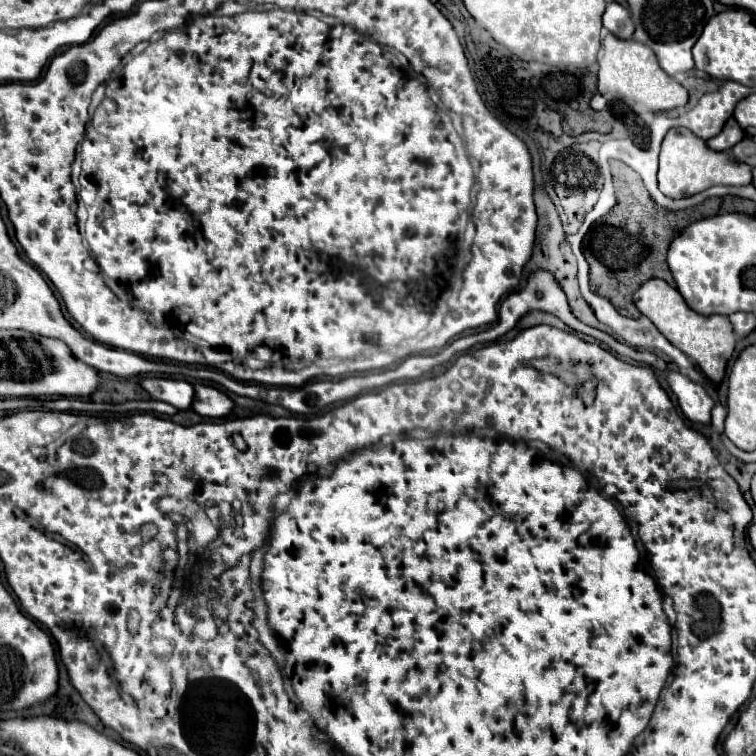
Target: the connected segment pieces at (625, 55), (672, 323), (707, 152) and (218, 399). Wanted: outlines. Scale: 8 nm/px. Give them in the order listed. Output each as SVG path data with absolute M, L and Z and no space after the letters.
M613 34L603 38L603 60L599 68L599 94L611 94L615 100L625 102L635 114L643 112L663 112L687 104L687 90L675 82L669 74L659 70L655 54L651 48L635 40L621 40Z
M659 278L647 280L635 292L633 300L635 300L635 306L639 308L639 312L645 314L651 322L655 322L657 330L661 330L669 342L675 342L675 346L679 346L679 350L683 350L683 354L693 358L711 382L719 384L723 380L727 362L729 362L729 358L733 354L733 346L735 346L733 326L727 316L701 316L701 314L693 312L685 304L685 300L677 292L677 288L669 286L665 280L659 280Z
M671 128L663 140L659 156L659 190L669 198L685 198L717 184L745 186L751 184L751 170L751 166L733 158L731 152L711 150L691 130Z
M193 384L193 386L195 386L195 402L191 404L191 408L197 414L207 418L223 418L233 410L233 402L225 392L205 384Z

